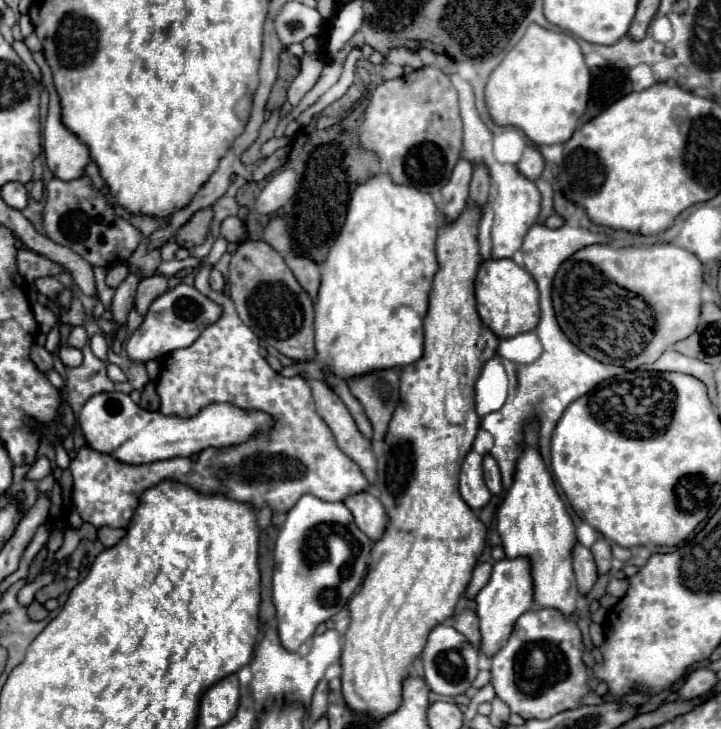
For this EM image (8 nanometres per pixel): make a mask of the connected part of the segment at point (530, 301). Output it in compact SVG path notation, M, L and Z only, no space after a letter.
M490 258L480 262L476 274L476 302L482 322L498 338L512 338L520 332L534 330L536 322L540 320L536 280L510 258L502 258L502 260Z

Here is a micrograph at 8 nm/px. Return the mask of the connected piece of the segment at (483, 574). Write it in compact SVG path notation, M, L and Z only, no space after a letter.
M480 562L476 568L474 568L474 576L470 580L470 586L466 590L464 596L468 598L474 598L476 592L480 590L480 586L484 586L484 582L488 582L488 574L492 572L492 562Z

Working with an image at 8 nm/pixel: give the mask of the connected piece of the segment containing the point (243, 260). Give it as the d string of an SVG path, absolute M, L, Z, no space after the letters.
M244 240L230 260L228 294L242 322L260 340L274 346L292 360L308 360L314 354L314 304L310 294L298 284L284 258L266 242Z

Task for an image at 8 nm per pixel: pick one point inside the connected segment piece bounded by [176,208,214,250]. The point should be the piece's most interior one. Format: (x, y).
(194, 232)

